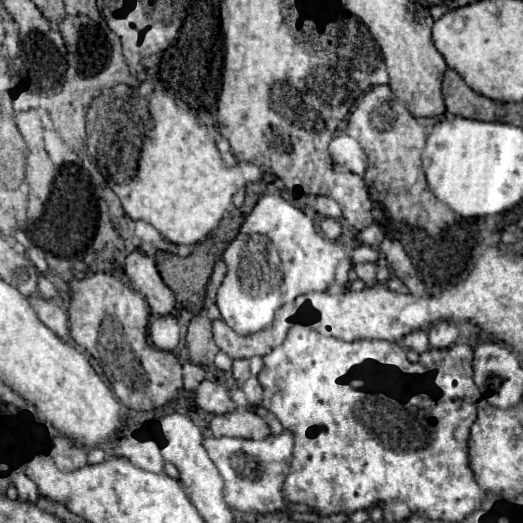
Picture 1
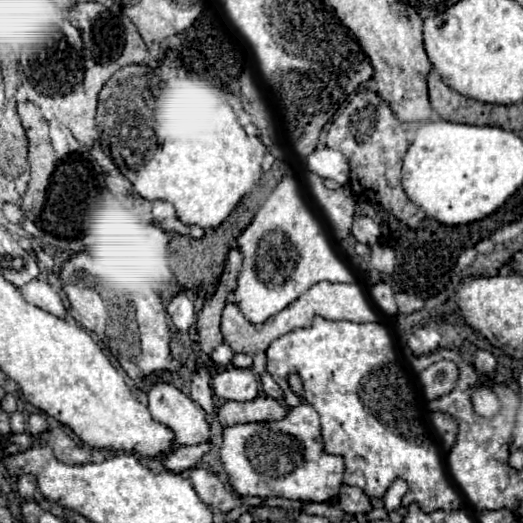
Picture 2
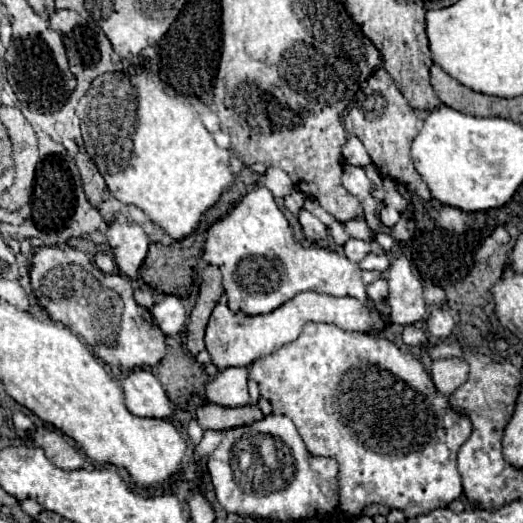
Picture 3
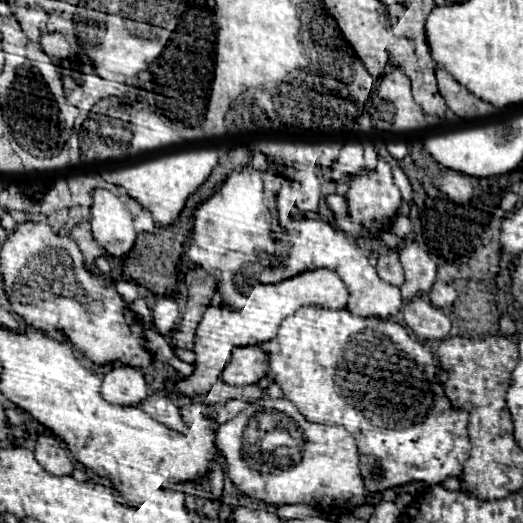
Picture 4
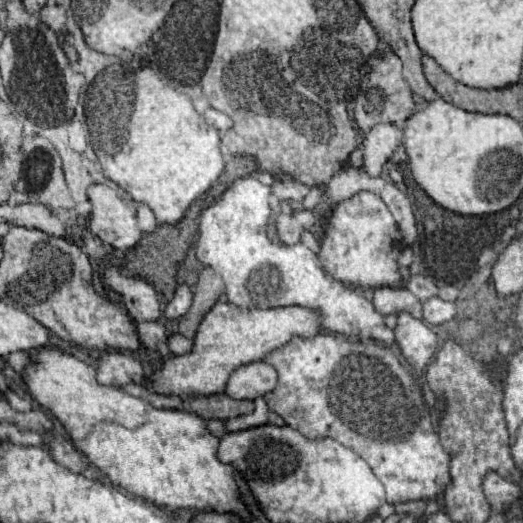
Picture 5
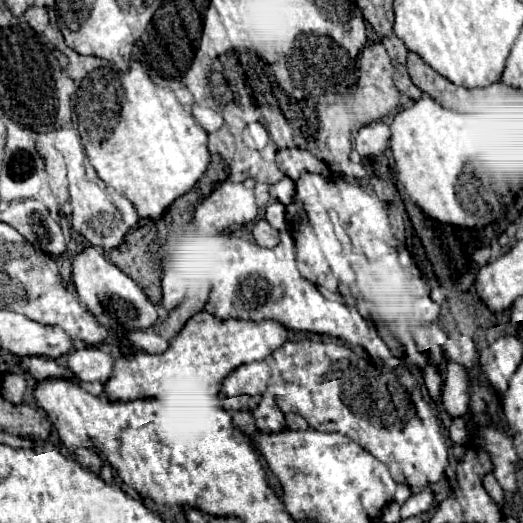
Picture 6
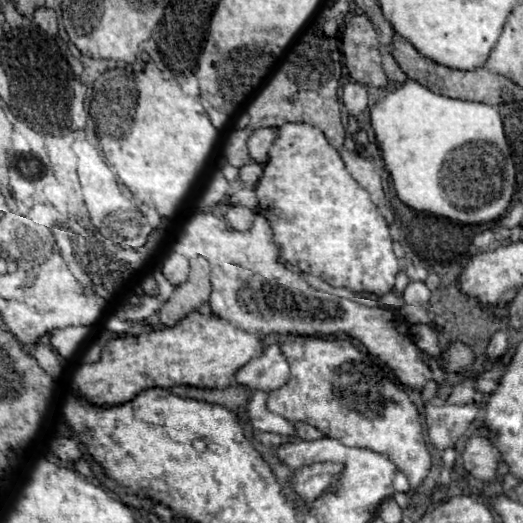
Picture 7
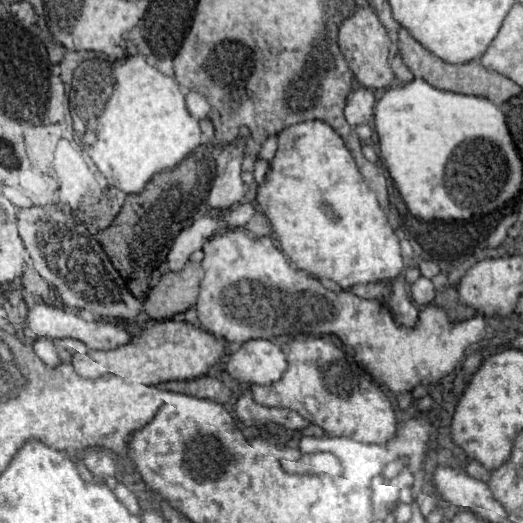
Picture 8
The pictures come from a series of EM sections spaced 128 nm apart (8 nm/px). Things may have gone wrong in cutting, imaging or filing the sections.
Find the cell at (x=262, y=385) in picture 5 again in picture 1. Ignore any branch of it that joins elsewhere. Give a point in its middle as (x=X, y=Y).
(x=211, y=396)

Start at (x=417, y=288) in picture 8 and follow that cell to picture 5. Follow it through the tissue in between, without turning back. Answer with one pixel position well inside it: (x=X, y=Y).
(x=436, y=312)

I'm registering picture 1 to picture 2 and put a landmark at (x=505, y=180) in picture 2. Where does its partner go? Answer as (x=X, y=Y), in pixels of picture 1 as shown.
(x=518, y=172)

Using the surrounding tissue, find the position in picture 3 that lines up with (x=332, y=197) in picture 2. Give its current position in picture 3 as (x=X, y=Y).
(x=353, y=184)

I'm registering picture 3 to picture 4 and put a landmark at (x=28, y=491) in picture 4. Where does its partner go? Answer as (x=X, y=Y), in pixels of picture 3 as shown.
(x=36, y=486)

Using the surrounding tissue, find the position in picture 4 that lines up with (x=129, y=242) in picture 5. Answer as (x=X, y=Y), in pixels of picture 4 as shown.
(x=120, y=236)

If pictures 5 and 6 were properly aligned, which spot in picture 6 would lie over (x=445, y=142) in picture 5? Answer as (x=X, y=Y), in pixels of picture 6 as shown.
(x=434, y=145)

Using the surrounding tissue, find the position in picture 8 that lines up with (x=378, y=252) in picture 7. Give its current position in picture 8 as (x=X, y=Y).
(x=384, y=254)

